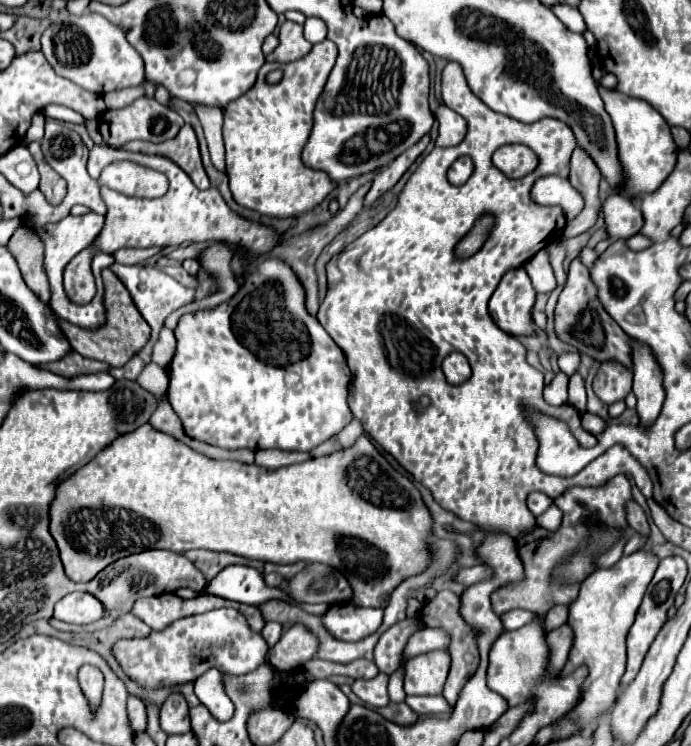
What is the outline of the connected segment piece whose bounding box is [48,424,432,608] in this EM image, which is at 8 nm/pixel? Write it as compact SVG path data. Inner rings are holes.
M142 424L140 428L118 436L104 450L100 450L94 460L90 460L78 472L66 476L56 486L56 496L50 504L48 514L50 514L50 534L56 540L56 546L60 550L60 560L64 564L66 576L74 582L90 582L100 570L104 570L114 560L136 554L136 552L144 552L144 550L152 550L152 548L166 548L166 550L172 550L172 552L186 552L186 550L204 548L204 550L214 550L214 552L230 552L230 554L238 554L238 556L244 556L244 558L250 558L250 560L262 560L262 562L272 562L272 564L292 564L292 562L298 562L298 560L324 562L324 564L334 566L336 570L340 570L348 578L348 582L354 590L352 602L356 606L384 608L384 602L388 602L388 594L392 592L392 586L398 586L400 580L422 572L430 562L430 550L426 548L428 546L426 536L430 534L432 518L430 518L428 508L422 502L420 492L416 490L416 486L406 476L402 476L400 472L396 472L388 464L388 460L376 450L376 446L364 434L350 448L338 450L338 452L328 454L328 456L310 458L306 462L290 464L290 466L284 466L284 468L268 470L268 468L262 468L262 466L256 466L256 464L240 464L240 462L230 462L230 460L210 460L210 458L194 452L192 448L184 446L182 442L176 442L174 438L168 438L168 434L160 434L152 426Z

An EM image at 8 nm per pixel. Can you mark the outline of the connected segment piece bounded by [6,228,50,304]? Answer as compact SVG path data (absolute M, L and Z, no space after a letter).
M26 228L14 230L12 238L8 240L6 248L10 254L16 258L18 268L24 276L26 286L44 302L50 302L50 288L48 288L48 278L42 268L44 260L44 244L38 238L38 234L32 234Z

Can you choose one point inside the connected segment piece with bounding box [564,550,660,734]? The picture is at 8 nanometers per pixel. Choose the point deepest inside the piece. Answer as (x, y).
(601, 616)

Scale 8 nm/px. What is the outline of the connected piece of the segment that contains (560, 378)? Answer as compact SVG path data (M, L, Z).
M556 374L556 378L544 388L544 400L550 406L562 406L568 400L568 376L566 374Z

